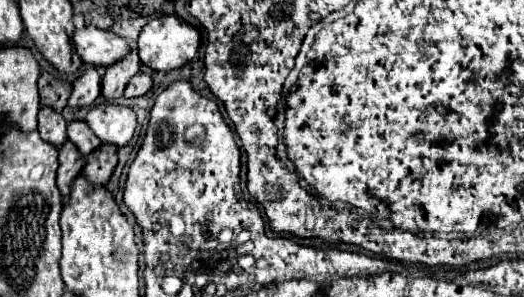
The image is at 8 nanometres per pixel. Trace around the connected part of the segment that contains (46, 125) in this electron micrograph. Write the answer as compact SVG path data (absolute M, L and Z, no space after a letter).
M42 107L38 113L38 133L44 141L50 141L56 147L62 147L62 143L68 139L66 137L66 119L50 109L50 107Z

